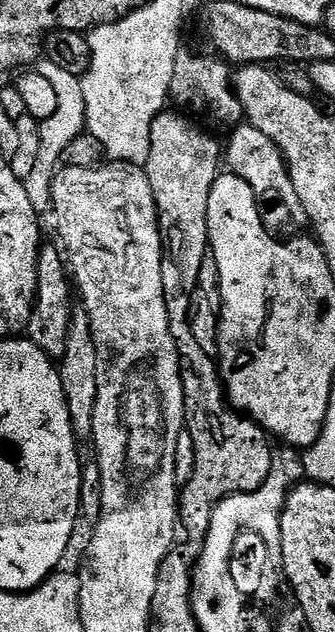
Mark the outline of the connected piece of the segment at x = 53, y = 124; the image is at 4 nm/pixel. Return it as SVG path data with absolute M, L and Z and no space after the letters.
M52 67L46 71L45 80L48 87L56 94L57 106L48 118L38 123L39 148L33 154L33 171L23 182L24 193L27 195L28 205L37 214L47 212L51 207L51 186L57 173L59 154L66 141L80 137L85 130L83 86L80 77L64 69Z

